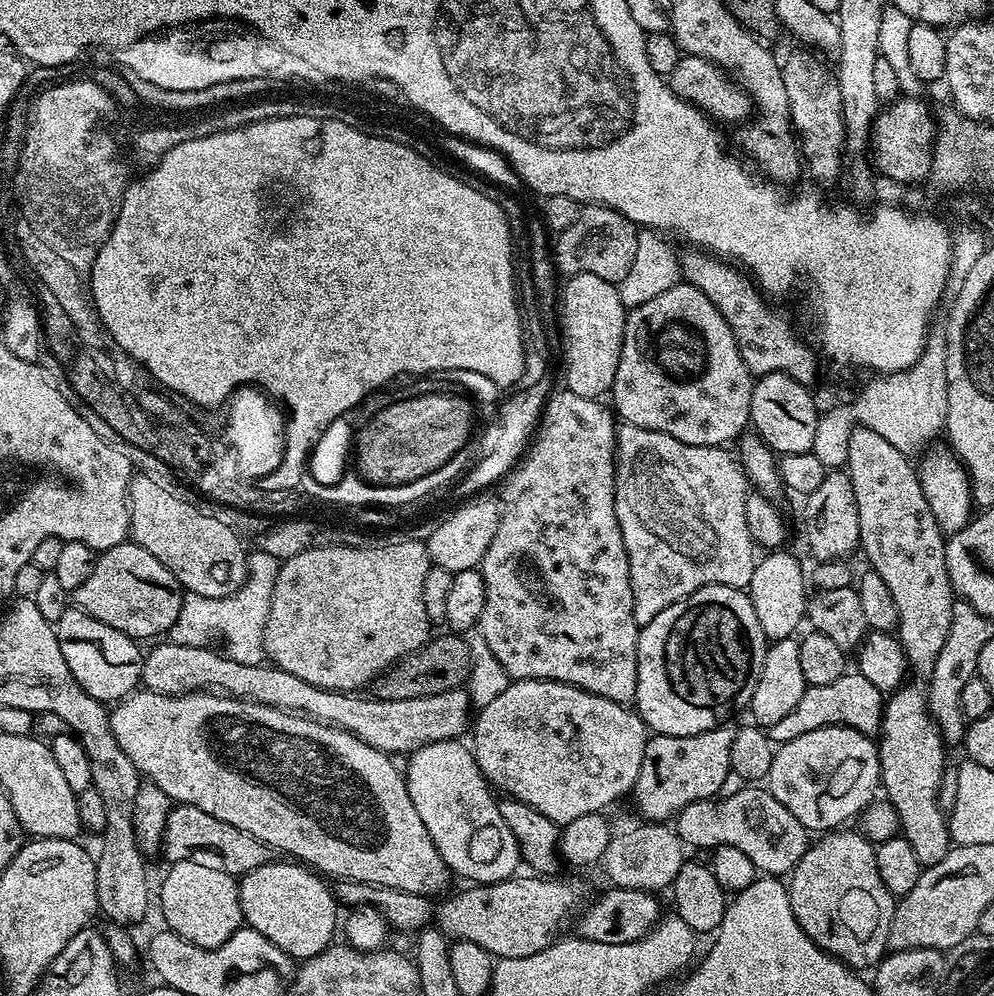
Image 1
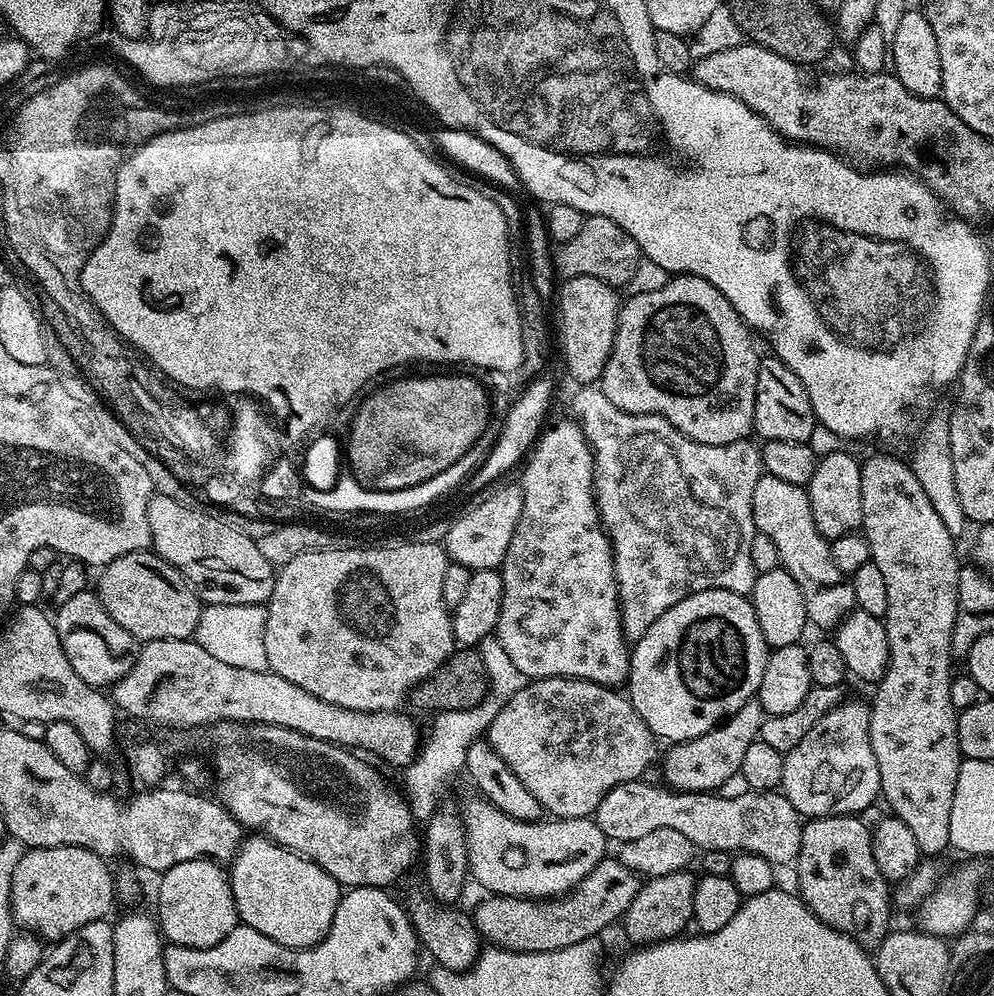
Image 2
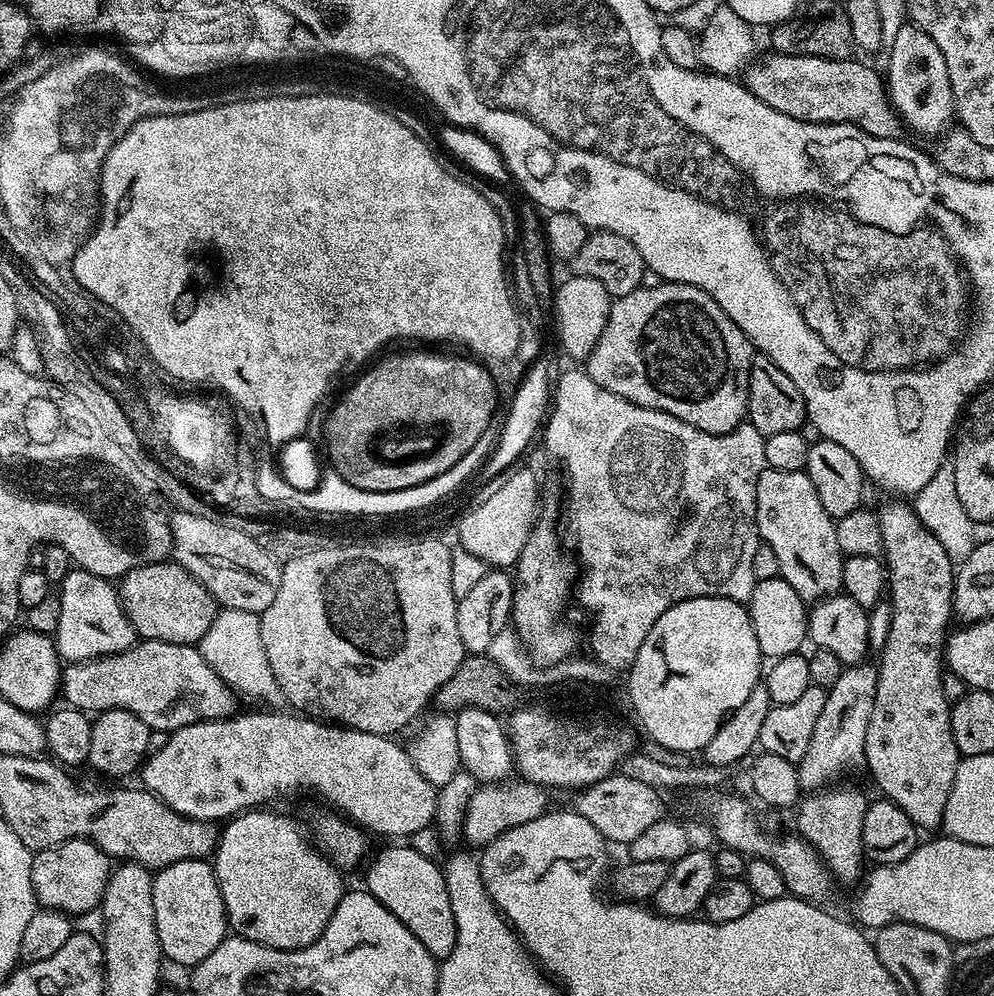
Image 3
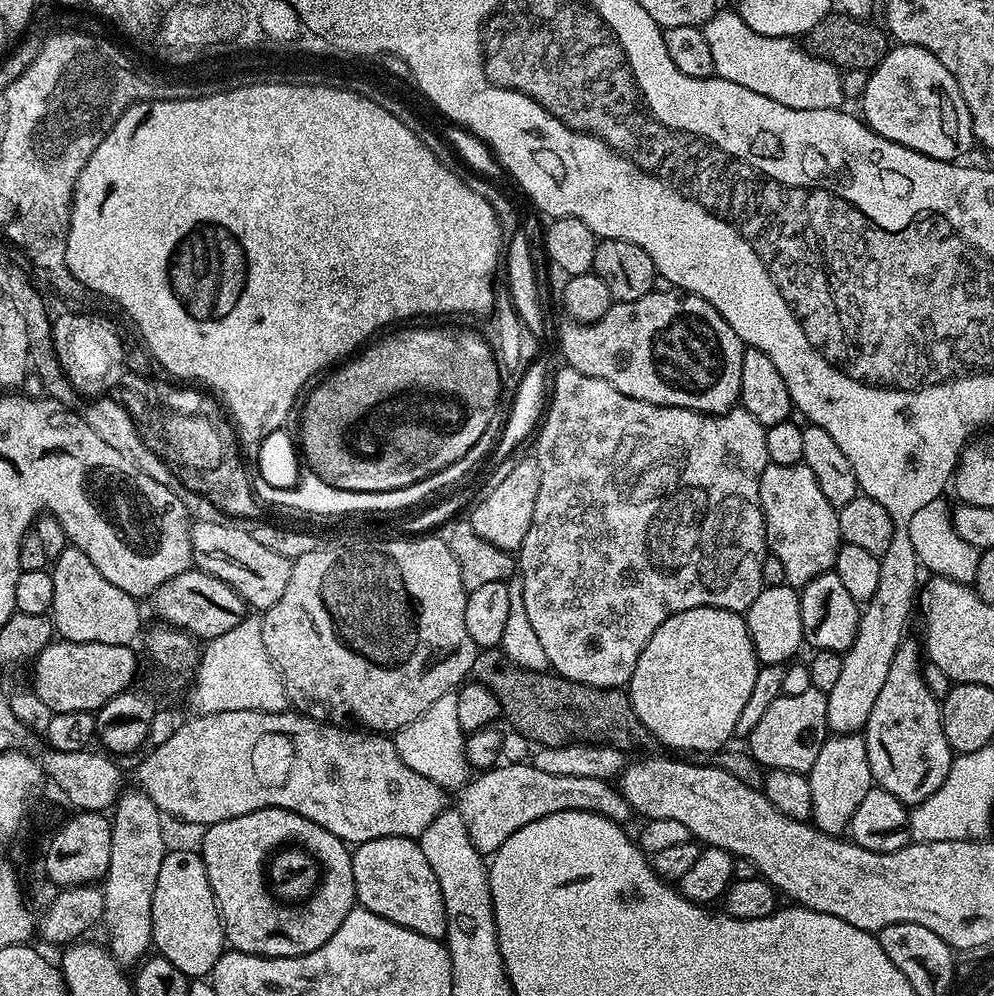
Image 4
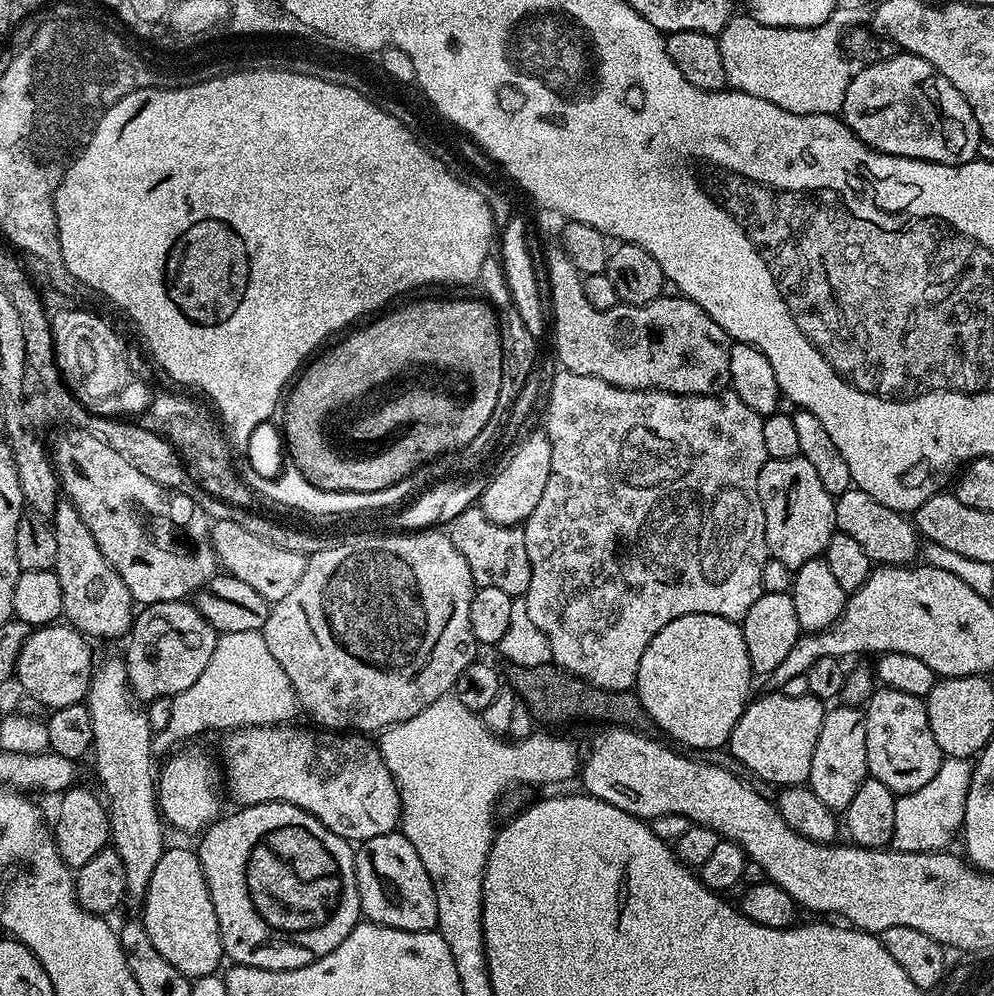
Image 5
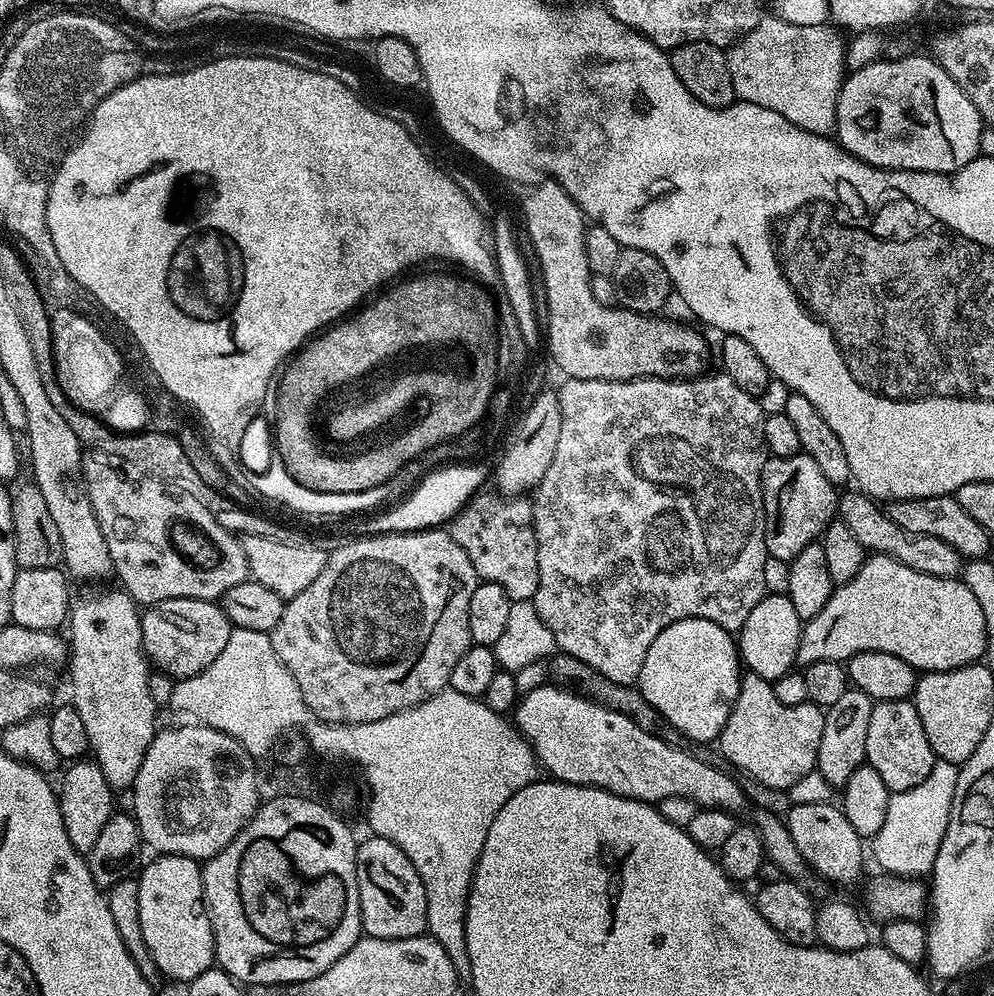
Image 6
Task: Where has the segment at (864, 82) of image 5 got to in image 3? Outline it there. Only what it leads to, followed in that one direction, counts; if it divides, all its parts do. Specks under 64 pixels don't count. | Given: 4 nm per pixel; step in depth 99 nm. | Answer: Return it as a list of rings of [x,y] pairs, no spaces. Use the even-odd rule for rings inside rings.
[[[915,26],[901,28],[896,39],[891,41],[890,48],[892,57],[888,60],[886,84],[891,89],[892,107],[905,125],[912,124],[914,131],[943,133],[944,124],[953,123],[954,109],[946,74],[946,58],[942,58],[942,50],[934,46],[934,38],[930,38],[921,28]]]

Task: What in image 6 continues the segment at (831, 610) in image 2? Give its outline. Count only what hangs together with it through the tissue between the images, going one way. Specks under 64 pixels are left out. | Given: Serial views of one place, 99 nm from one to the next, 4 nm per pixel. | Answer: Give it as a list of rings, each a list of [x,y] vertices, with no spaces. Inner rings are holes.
[[[772,456],[765,459],[760,475],[764,495],[764,537],[766,550],[773,561],[790,562],[811,544],[823,537],[829,524],[838,516],[838,488],[818,470],[814,458]]]

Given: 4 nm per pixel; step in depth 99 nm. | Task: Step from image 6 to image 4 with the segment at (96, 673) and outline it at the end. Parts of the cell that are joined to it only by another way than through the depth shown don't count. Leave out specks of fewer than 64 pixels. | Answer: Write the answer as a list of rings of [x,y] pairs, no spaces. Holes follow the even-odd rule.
[[[134,790],[128,793],[125,791],[116,801],[110,819],[112,849],[110,866],[102,884],[104,890],[102,928],[108,931],[106,944],[117,964],[136,966],[149,955],[153,947],[154,886],[158,886],[158,870],[162,870],[162,862],[166,855],[164,828],[160,825],[162,813],[144,791]]]

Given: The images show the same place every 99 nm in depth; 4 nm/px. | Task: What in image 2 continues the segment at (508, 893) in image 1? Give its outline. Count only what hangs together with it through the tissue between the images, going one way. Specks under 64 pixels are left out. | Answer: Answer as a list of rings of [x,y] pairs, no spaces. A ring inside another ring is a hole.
[[[602,858],[570,892],[555,898],[489,895],[471,913],[472,923],[489,945],[511,952],[549,952],[574,946],[583,940],[599,937],[603,928],[623,917],[634,902],[642,880],[635,872],[622,866],[618,858]]]

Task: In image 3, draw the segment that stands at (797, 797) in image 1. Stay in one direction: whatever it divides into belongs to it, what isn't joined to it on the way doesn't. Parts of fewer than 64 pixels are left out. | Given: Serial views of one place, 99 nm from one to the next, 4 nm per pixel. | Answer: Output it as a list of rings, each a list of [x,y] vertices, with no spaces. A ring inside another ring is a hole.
[[[861,662],[845,667],[844,673],[838,678],[838,682],[834,682],[834,686],[828,689],[828,697],[826,698],[826,706],[822,706],[822,714],[818,718],[818,722],[814,725],[814,734],[808,740],[808,749],[798,765],[798,778],[800,779],[800,787],[804,790],[823,790],[833,783],[832,776],[836,776],[839,772],[848,772],[851,768],[861,767],[864,764],[864,743],[866,742],[866,726],[870,722],[870,714],[874,714],[874,694],[876,693],[876,683],[880,677],[877,665],[875,663]]]

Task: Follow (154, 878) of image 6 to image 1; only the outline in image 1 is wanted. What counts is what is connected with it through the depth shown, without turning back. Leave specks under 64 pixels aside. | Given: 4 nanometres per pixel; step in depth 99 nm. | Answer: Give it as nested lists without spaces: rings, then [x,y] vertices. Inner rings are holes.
[[[196,858],[175,861],[158,887],[158,893],[165,922],[171,931],[186,938],[186,942],[194,942],[194,946],[217,948],[225,944],[244,924],[240,885],[237,877],[231,876],[223,868],[211,868],[198,861]]]

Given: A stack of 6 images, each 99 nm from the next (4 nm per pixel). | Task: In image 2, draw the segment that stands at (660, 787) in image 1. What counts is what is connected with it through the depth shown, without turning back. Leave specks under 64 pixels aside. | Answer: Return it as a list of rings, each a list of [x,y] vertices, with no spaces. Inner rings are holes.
[[[753,698],[706,734],[673,743],[664,756],[663,783],[677,792],[716,792],[726,778],[739,773],[742,757],[752,741],[759,737],[764,718],[760,701]]]

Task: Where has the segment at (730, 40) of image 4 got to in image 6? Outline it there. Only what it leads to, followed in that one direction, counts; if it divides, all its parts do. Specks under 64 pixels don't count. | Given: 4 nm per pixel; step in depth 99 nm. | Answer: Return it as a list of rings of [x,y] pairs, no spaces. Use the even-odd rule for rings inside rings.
[[[775,14],[765,15],[758,26],[754,26],[754,30],[747,32],[741,40],[727,49],[733,90],[740,100],[762,106],[766,110],[774,110],[774,114],[782,114],[786,122],[794,122],[794,126],[802,130],[831,137],[836,127],[840,88],[846,82],[846,40],[839,36],[841,33],[835,27],[832,29],[824,24],[795,24],[794,21],[795,19]]]

